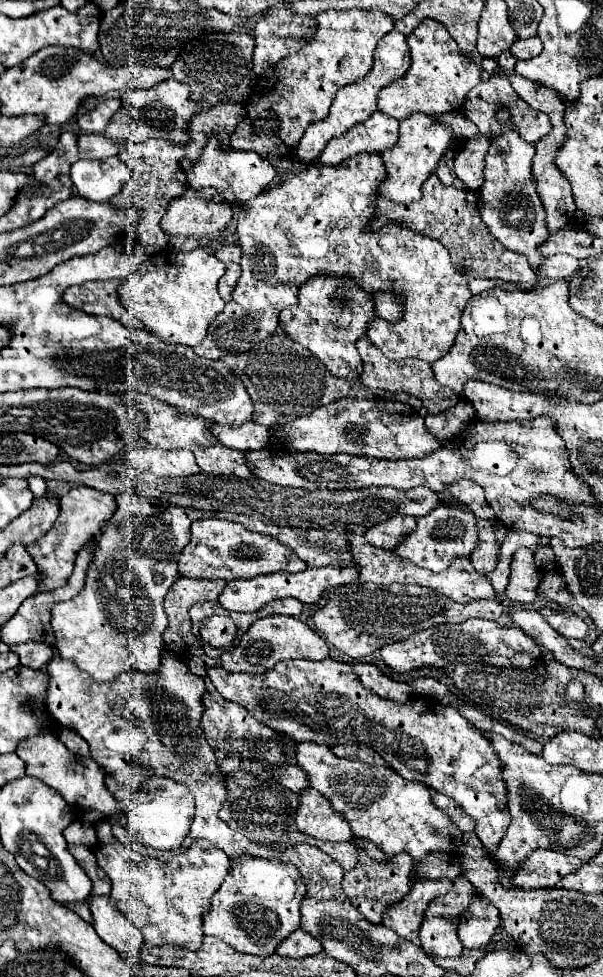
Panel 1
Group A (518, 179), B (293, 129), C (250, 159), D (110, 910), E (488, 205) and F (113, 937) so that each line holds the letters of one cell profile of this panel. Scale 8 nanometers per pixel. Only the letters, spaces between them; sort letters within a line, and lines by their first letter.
A E
B
C
D F

